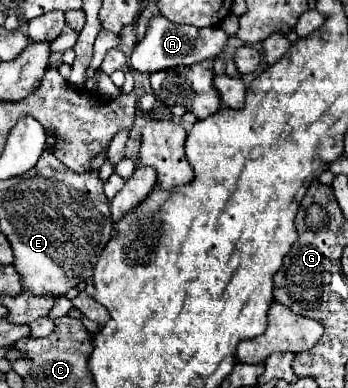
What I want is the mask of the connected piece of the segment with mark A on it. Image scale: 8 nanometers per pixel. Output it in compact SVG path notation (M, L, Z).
M153 16L145 38L135 46L129 60L131 60L133 70L137 70L141 74L153 74L153 72L173 68L173 66L191 66L191 64L203 62L207 58L217 58L221 54L221 48L227 42L227 38L229 36L219 26L193 28L189 24L173 24L165 16Z

